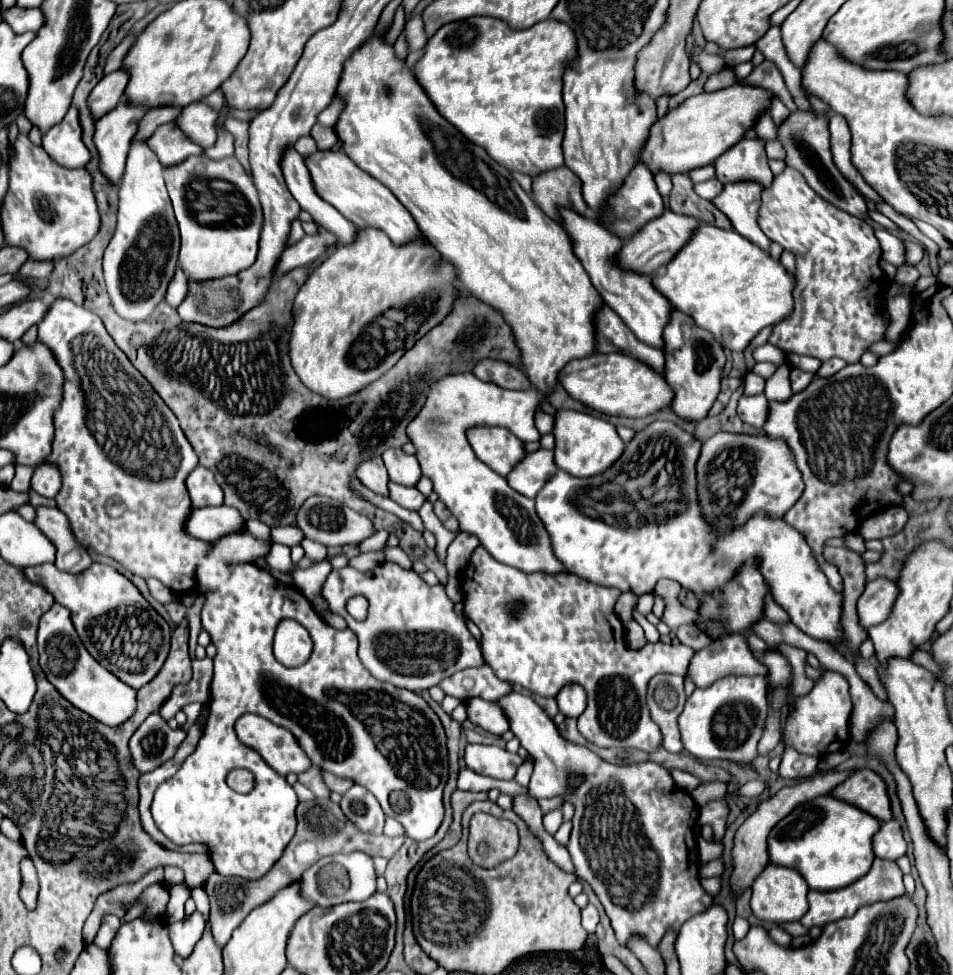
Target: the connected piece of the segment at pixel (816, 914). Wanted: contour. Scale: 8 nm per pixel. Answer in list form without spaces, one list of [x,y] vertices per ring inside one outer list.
[[[875,859],[871,871],[865,877],[861,877],[859,881],[855,881],[855,883],[843,887],[843,889],[837,889],[837,891],[809,891],[809,895],[807,895],[809,911],[801,917],[801,923],[805,927],[815,927],[815,925],[823,927],[831,921],[839,921],[843,917],[853,917],[855,911],[863,905],[871,905],[871,903],[877,903],[877,901],[889,901],[889,899],[901,897],[903,893],[905,893],[905,887],[903,887],[901,871],[899,871],[897,863]]]

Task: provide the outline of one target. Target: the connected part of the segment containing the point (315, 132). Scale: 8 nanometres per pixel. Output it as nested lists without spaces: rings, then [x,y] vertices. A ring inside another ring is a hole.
[[[315,125],[311,129],[311,137],[315,139],[317,143],[317,149],[325,151],[325,149],[331,149],[335,143],[337,143],[337,135],[331,127],[323,127],[323,125]]]

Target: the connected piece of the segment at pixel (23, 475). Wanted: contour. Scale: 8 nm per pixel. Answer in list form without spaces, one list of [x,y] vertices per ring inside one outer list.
[[[15,465],[15,477],[11,481],[11,489],[15,489],[15,491],[29,491],[31,475],[33,475],[33,467]]]

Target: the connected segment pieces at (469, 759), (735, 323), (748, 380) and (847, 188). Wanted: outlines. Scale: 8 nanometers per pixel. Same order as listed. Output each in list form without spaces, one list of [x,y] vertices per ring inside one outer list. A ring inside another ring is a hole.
[[[467,745],[465,763],[471,771],[493,777],[493,779],[513,779],[519,765],[533,761],[531,757],[519,757],[497,745]]]
[[[701,225],[687,247],[667,263],[665,275],[653,277],[653,285],[673,303],[675,309],[691,315],[697,327],[707,329],[731,351],[745,351],[751,339],[765,327],[785,321],[793,311],[793,287],[795,275],[791,275],[781,261],[771,259],[767,251],[739,235],[737,231],[725,231],[713,225]]]
[[[748,372],[744,377],[743,394],[757,395],[764,392],[766,380],[753,372]]]
[[[795,111],[789,115],[787,121],[779,125],[779,141],[787,151],[787,165],[801,171],[809,187],[819,193],[823,199],[833,203],[835,207],[859,217],[867,219],[867,205],[861,193],[839,173],[831,157],[831,143],[829,143],[829,115],[825,113],[807,113]]]

